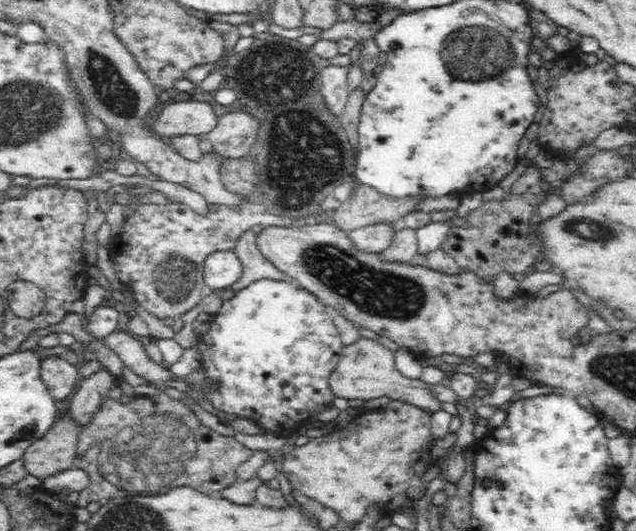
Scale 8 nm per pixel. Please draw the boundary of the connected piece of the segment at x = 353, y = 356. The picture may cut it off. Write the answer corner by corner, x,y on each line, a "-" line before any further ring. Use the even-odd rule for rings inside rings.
362,337
352,345
345,346
340,363
335,367
329,384
336,397
346,400
373,400
386,396
392,400
407,402
430,413
441,410
441,401
430,391
432,386
422,380
404,377
394,364
392,350
374,339

